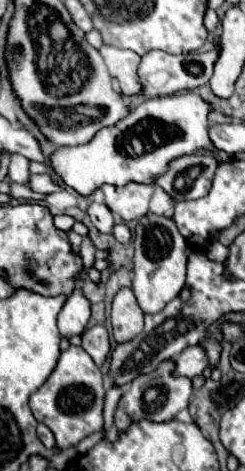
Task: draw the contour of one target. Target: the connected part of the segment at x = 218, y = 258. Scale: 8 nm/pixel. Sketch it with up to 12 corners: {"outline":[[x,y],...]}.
{"outline":[[212,240],[206,255],[222,263],[229,256],[229,249]]}

